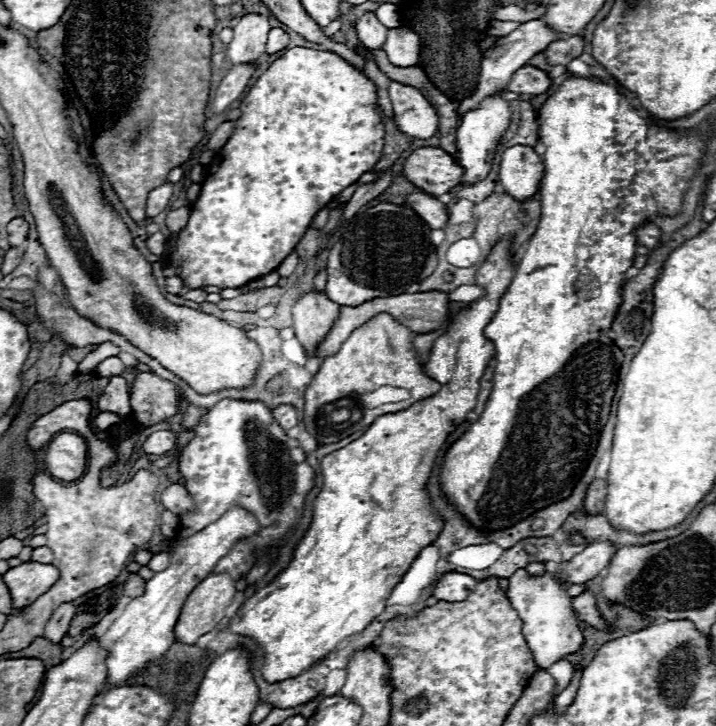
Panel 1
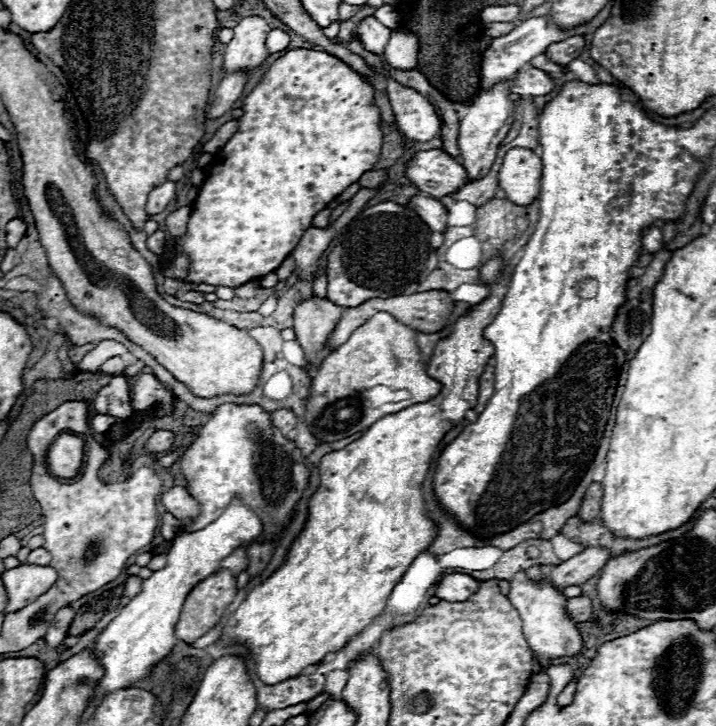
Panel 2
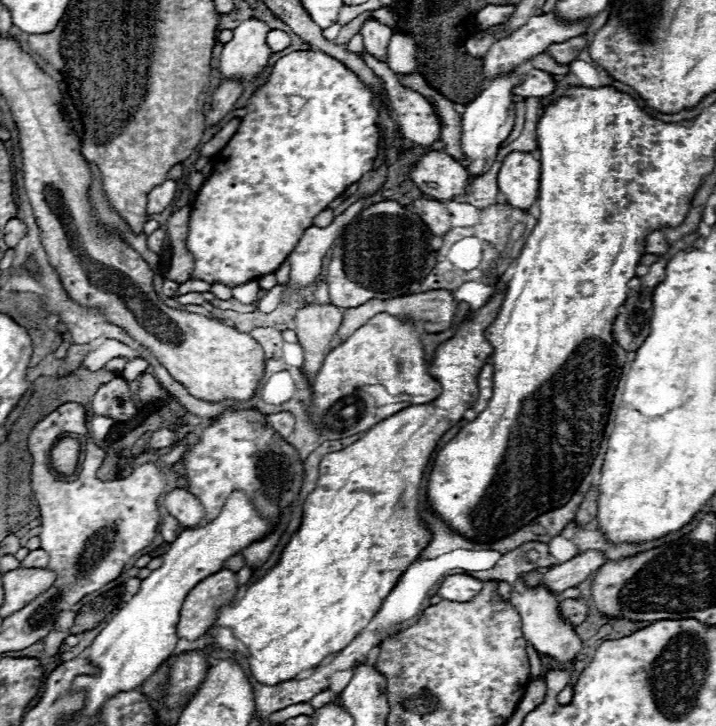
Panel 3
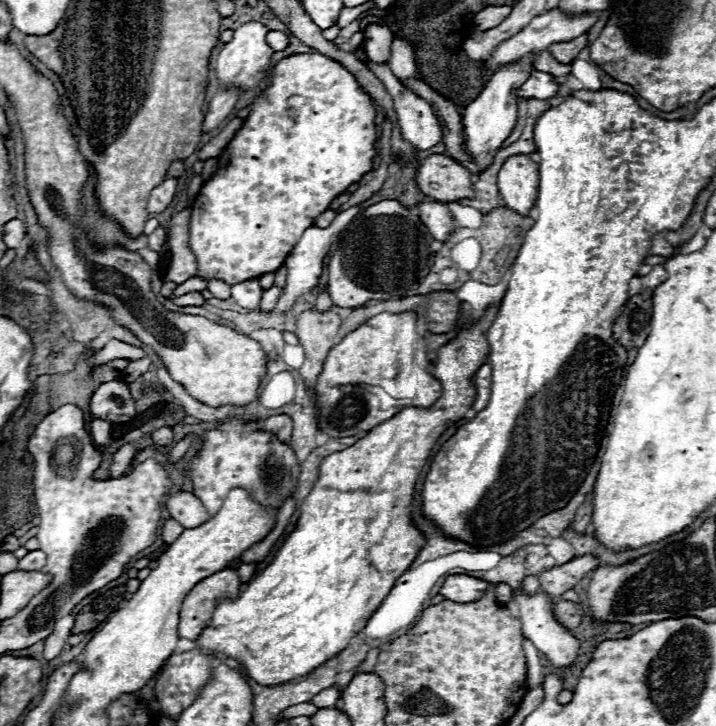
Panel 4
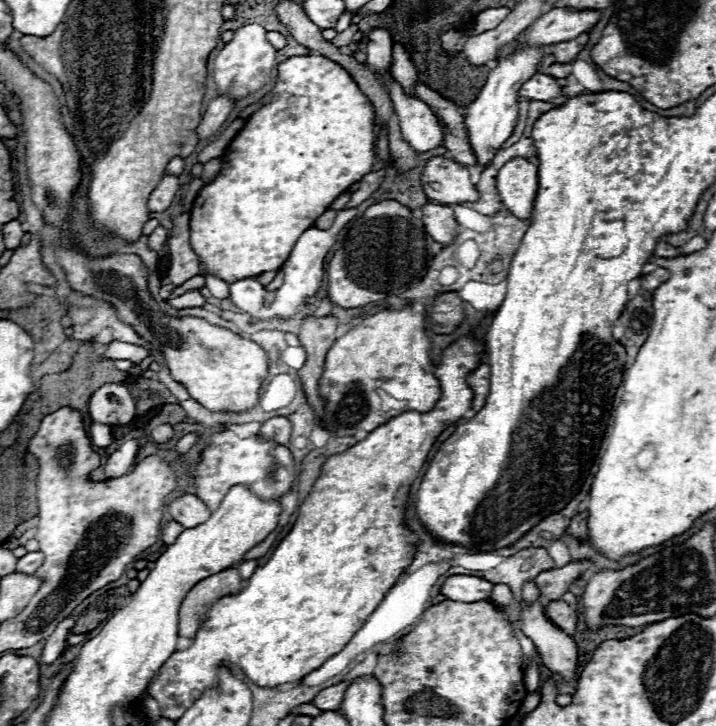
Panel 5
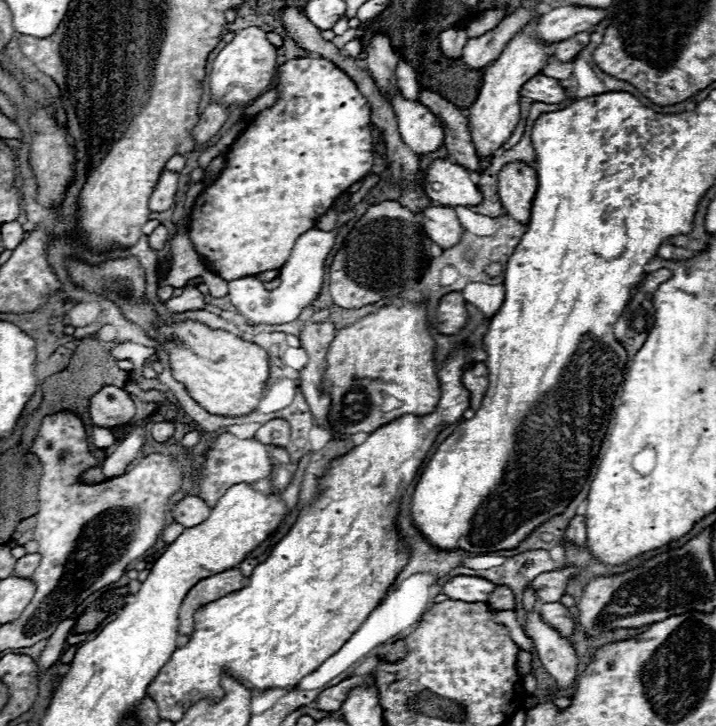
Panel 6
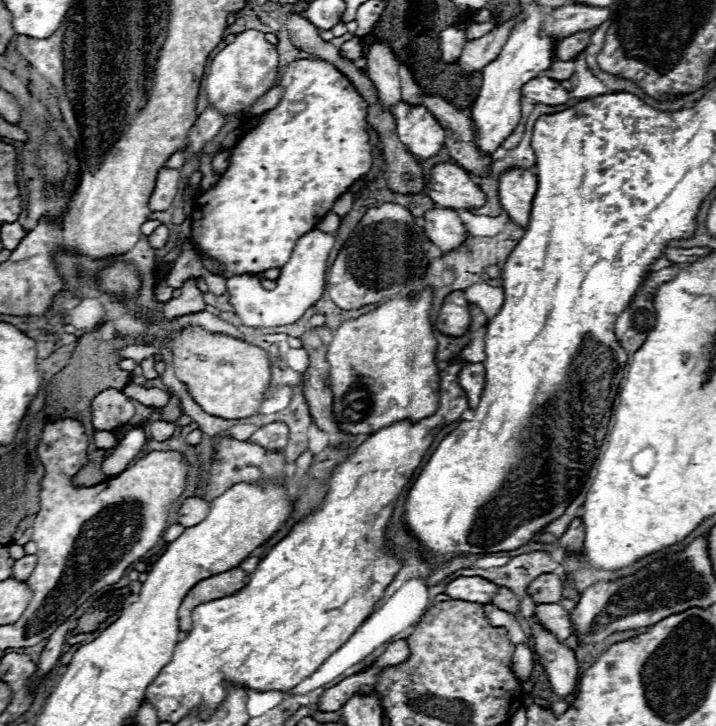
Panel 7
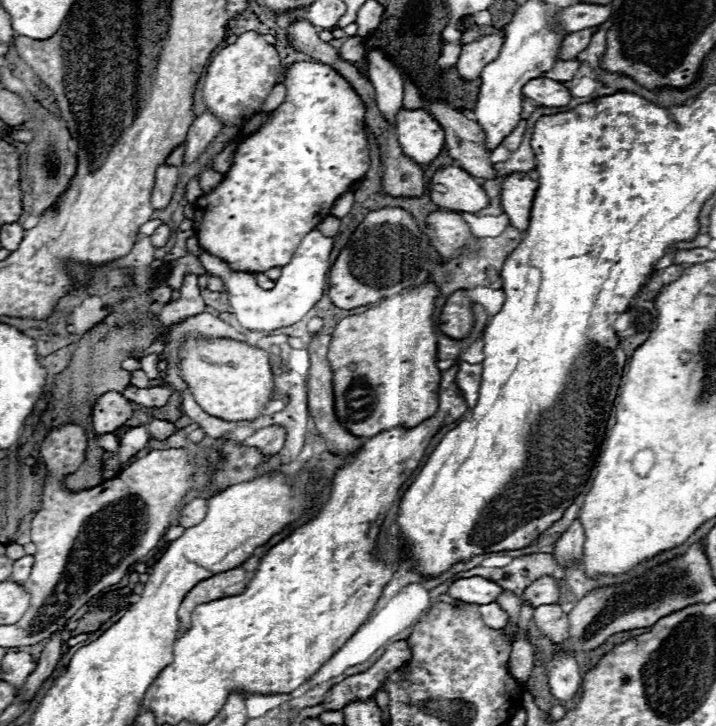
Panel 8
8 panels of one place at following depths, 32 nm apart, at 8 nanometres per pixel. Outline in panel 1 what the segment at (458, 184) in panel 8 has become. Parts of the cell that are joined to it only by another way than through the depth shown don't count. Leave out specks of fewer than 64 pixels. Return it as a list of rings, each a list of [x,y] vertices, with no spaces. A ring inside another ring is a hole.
[[[416,148],[404,164],[404,176],[426,194],[446,194],[458,186],[464,170],[442,148]]]

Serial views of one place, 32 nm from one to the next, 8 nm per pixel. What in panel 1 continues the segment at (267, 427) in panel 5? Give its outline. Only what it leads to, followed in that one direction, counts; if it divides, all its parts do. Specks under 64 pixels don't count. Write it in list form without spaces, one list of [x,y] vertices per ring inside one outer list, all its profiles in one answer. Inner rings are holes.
[[[280,404],[278,408],[274,408],[274,420],[284,428],[284,430],[290,430],[298,424],[298,412],[294,406],[290,404]]]

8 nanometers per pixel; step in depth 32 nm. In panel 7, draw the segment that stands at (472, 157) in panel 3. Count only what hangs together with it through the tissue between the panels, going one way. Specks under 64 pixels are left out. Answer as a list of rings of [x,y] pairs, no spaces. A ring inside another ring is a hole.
[[[532,2],[532,4],[524,6],[522,10],[526,12],[526,20],[512,30],[500,56],[482,70],[480,94],[470,110],[472,122],[476,126],[476,142],[484,154],[492,154],[496,148],[500,148],[500,144],[518,126],[520,98],[522,98],[520,90],[528,80],[540,76],[546,68],[550,68],[550,62],[554,58],[554,46],[558,44],[558,40],[550,40],[540,32],[540,26],[546,16],[546,10],[540,8],[540,4]]]

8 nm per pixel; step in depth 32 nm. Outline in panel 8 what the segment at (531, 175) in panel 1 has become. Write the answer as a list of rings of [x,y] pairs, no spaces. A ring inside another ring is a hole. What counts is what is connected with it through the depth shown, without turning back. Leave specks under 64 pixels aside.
[[[528,172],[510,174],[502,182],[502,194],[500,194],[502,208],[504,208],[510,224],[516,226],[518,230],[528,228],[536,186],[538,186],[538,182],[532,180]]]

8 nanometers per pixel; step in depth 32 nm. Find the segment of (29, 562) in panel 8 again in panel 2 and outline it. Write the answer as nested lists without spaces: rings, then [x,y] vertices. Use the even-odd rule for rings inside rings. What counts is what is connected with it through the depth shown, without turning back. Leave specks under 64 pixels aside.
[[[36,548],[36,550],[30,552],[30,556],[28,556],[28,560],[26,560],[24,564],[40,564],[40,566],[48,566],[50,560],[52,560],[52,556],[50,556],[50,552],[48,552],[46,548]]]

